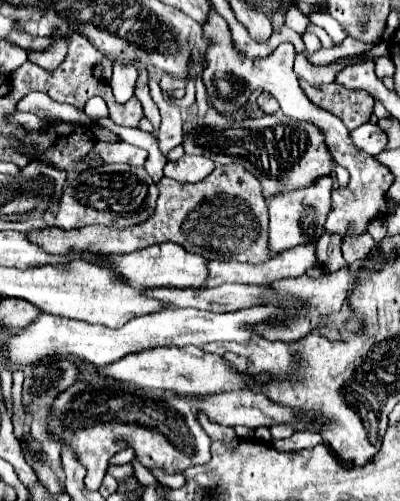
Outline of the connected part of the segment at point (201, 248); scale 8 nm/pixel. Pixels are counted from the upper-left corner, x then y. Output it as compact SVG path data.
M216 166L210 176L196 184L182 184L172 178L162 178L158 182L158 190L160 196L154 216L144 224L122 230L106 226L60 230L48 226L44 230L32 230L26 236L52 254L64 254L72 248L76 248L76 252L128 254L152 244L174 242L188 252L204 256L206 260L236 260L258 264L274 256L268 250L268 214L260 192L260 182L248 170L244 170L244 166Z

